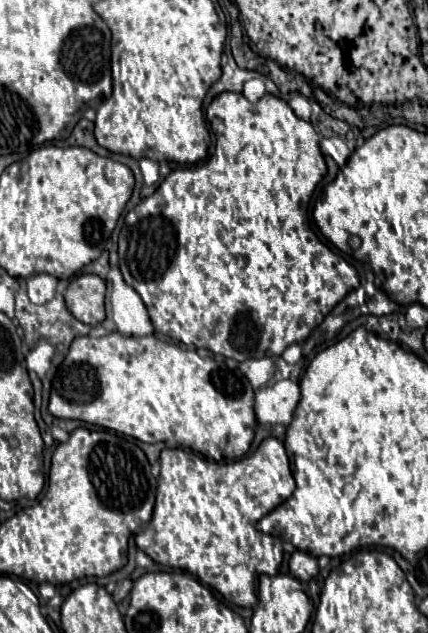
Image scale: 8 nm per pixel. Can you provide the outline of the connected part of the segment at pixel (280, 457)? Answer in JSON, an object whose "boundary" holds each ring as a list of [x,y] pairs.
{"boundary":[[[265,438],[259,448],[233,462],[213,466],[213,462],[183,452],[183,450],[163,450],[159,456],[161,476],[157,482],[157,504],[153,510],[151,522],[137,532],[135,542],[153,562],[165,564],[171,568],[181,568],[191,572],[203,584],[221,592],[221,596],[235,606],[255,606],[257,604],[257,578],[259,574],[277,574],[283,560],[281,540],[263,532],[257,532],[255,524],[281,502],[285,502],[293,490],[295,480],[291,474],[289,456],[283,442],[277,438]]]}

